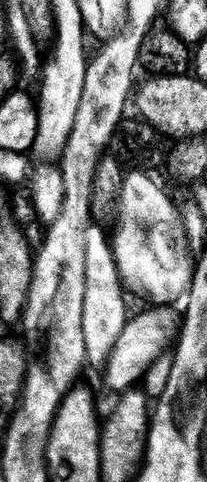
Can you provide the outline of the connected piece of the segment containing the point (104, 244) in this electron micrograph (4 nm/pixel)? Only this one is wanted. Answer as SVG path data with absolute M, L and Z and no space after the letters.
M92 224L86 234L86 278L84 279L84 347L89 365L103 365L114 350L119 335L130 321L123 280L117 268L113 247L105 232Z

